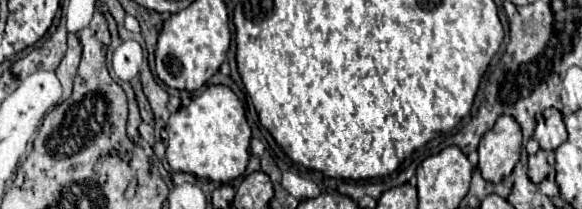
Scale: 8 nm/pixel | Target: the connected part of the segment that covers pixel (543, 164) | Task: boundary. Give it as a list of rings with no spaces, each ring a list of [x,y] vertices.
[[[538,149],[538,153],[529,155],[526,171],[528,171],[530,181],[534,181],[534,183],[540,183],[542,179],[546,179],[546,175],[552,171],[552,167],[550,167],[550,163],[546,159],[546,151]]]

